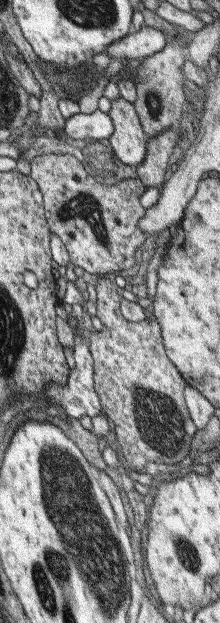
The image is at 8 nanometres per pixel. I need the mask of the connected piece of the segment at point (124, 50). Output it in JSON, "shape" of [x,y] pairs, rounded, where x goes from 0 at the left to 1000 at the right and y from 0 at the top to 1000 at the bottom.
{"shape":[[[677,42],[641,43],[614,53],[586,53],[559,63],[505,69],[477,77],[495,93],[659,93],[736,80],[764,61],[723,48]]]}

